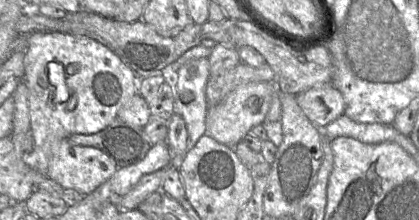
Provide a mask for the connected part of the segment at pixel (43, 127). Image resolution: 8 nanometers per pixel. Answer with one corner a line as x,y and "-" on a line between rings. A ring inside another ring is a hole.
32,33
20,37
25,39
25,68
21,80
28,89
30,129
33,137
33,149
25,153
22,159
32,170
46,176
53,155
53,144
68,139
72,134
94,134
104,129
116,118
124,104
137,93
139,79
143,78
137,78
113,50
92,38
67,33
-
50,62
60,63
64,67
65,85
70,95
66,102
55,101
55,89
47,79
47,66

